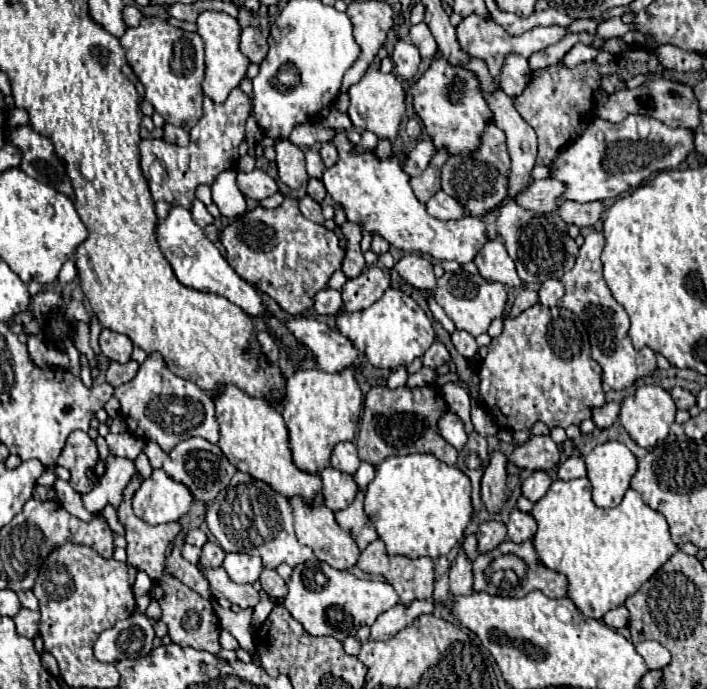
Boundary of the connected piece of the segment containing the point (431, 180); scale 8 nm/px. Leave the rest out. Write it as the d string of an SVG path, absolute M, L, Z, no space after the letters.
M436 151L430 165L428 165L428 169L422 175L410 179L414 195L420 203L428 203L428 199L440 189L440 169L446 163L446 159L448 157L444 155L444 151Z

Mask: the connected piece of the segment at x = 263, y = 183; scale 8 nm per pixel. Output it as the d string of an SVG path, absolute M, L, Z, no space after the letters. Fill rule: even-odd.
M254 169L250 173L238 171L236 183L238 183L238 189L242 191L244 197L250 197L250 199L256 199L256 201L266 199L266 197L270 197L272 193L278 191L276 181L260 169Z

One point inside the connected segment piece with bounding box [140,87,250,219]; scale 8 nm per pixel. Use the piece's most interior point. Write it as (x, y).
(173, 173)

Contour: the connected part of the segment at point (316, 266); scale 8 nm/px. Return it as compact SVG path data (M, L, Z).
M290 197L276 209L256 207L240 215L222 231L220 241L226 247L230 267L244 281L272 297L290 315L312 309L314 295L328 289L330 275L342 269L344 261L344 249L338 245L338 237L326 227L308 221L300 213L298 201Z

